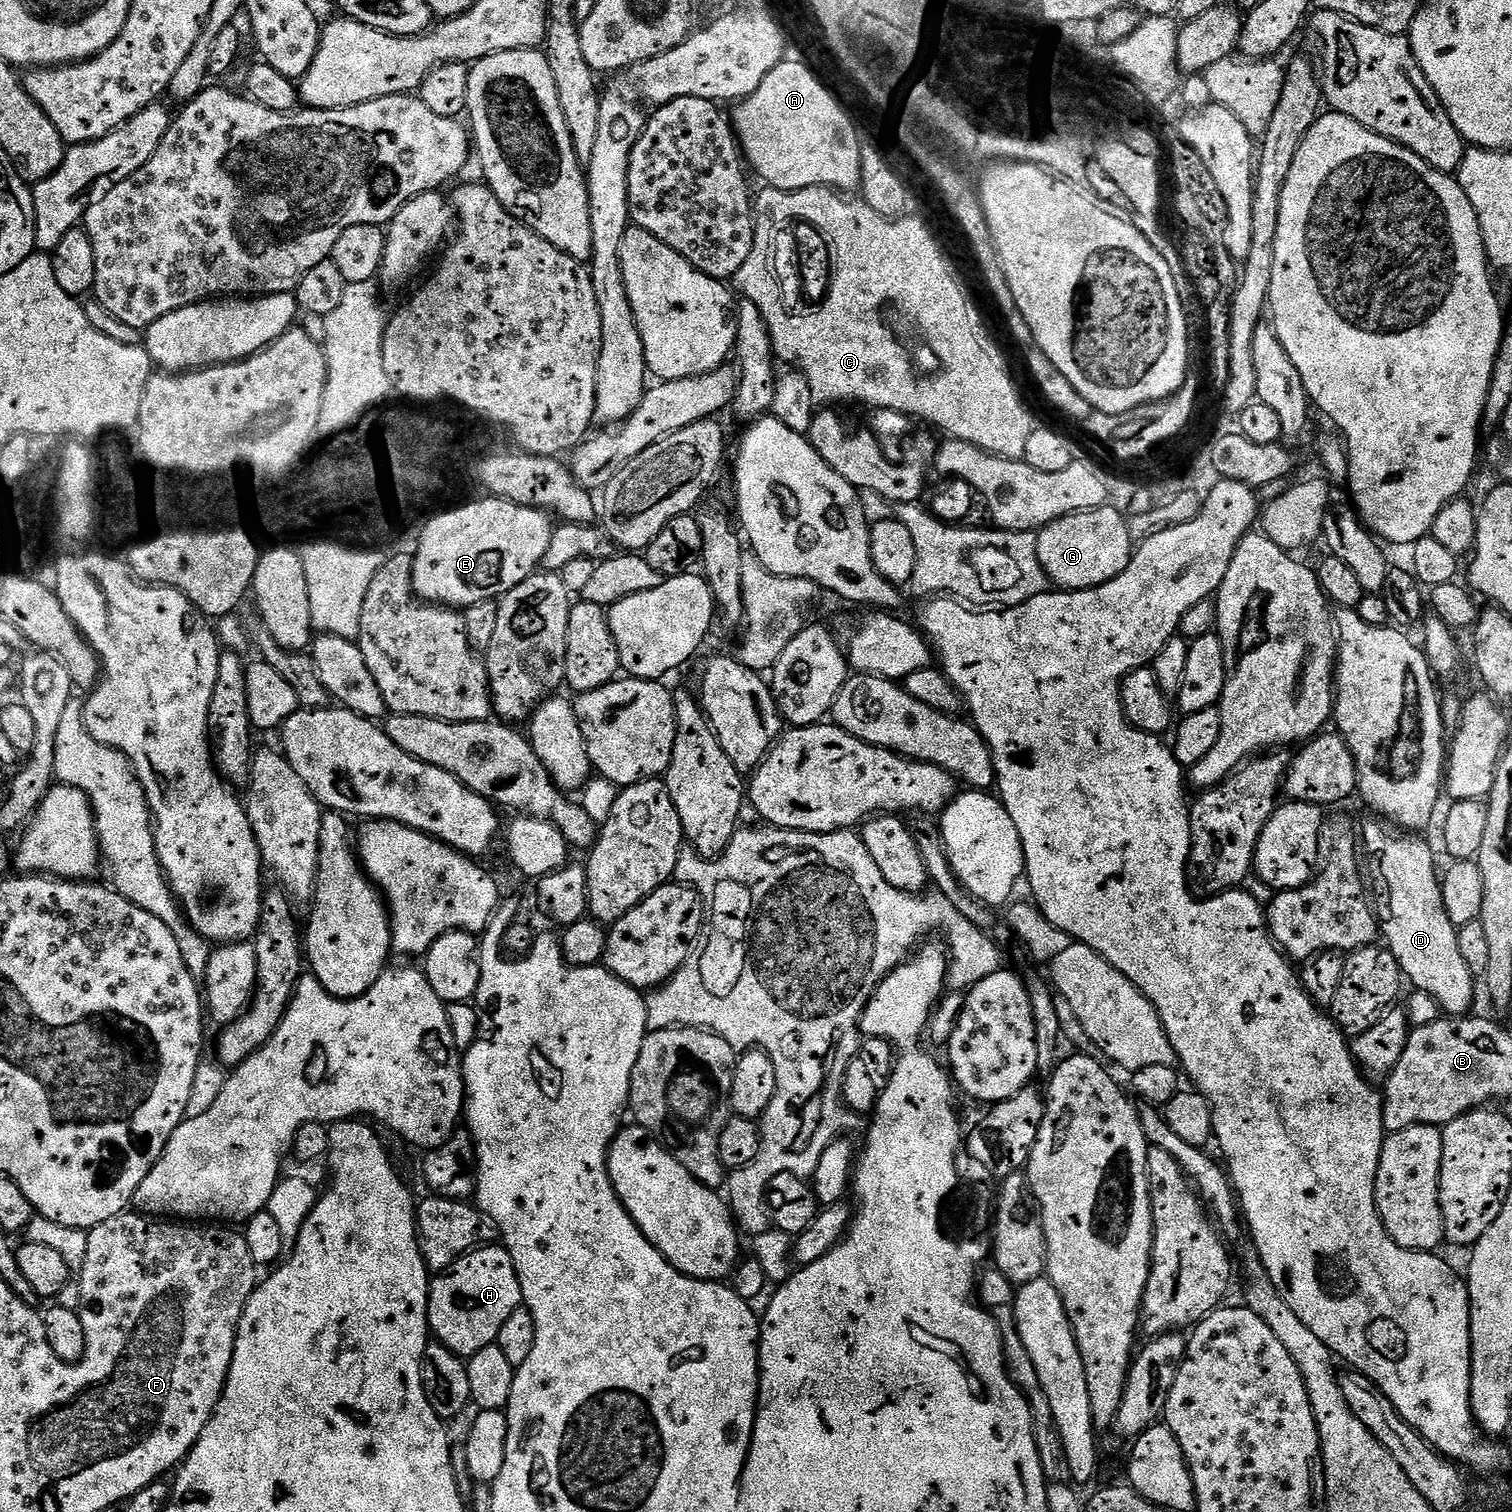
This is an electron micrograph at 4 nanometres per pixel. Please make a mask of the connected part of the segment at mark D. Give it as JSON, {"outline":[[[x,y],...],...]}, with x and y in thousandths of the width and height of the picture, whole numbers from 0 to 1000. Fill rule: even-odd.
{"outline":[[[913,541],[907,542],[902,545],[901,558],[910,565],[915,593],[918,595],[914,608],[915,624],[921,629],[927,644],[936,655],[948,659],[953,670],[960,673],[968,672],[973,667],[971,666],[976,659],[977,649],[964,628],[964,614],[959,610],[954,597],[953,580],[951,574],[950,577],[947,561],[939,554],[941,552],[924,548]]]}

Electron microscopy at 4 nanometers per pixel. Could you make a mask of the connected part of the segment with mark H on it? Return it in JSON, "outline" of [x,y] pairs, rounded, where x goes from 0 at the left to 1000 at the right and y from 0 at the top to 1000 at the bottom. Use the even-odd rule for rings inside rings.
{"outline":[[[315,824],[285,847],[283,853],[283,878],[285,883],[290,888],[295,890],[301,897],[309,898],[316,893],[327,889],[329,885],[329,880],[332,880],[335,872],[337,872],[337,869],[340,869],[340,866],[343,866],[346,861],[345,851],[343,848],[343,843],[340,840],[340,835],[335,825]]]}

